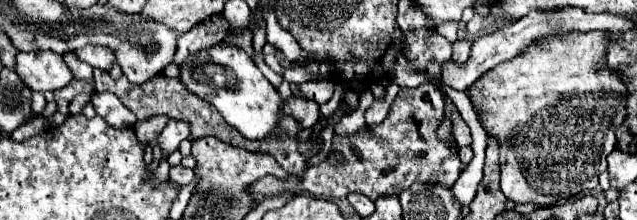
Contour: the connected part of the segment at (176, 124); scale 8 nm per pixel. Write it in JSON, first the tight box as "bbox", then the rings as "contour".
{"bbox":[157,119,191,155],"contour":[[[169,119],[167,127],[157,137],[159,147],[163,149],[163,155],[169,155],[175,149],[179,149],[179,143],[183,139],[187,139],[189,133],[191,133],[191,129],[189,129],[189,123],[187,121],[173,121],[173,119]]]}

